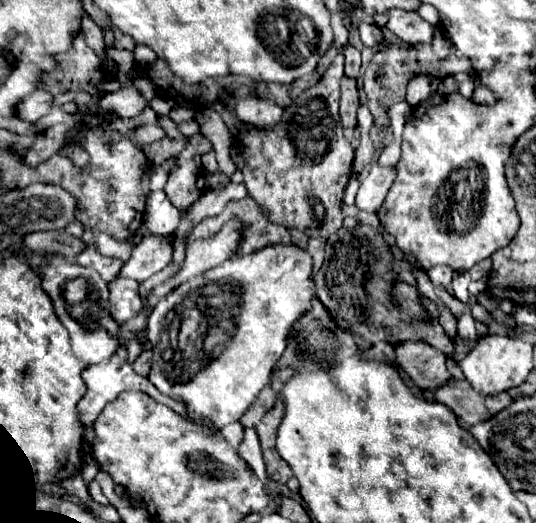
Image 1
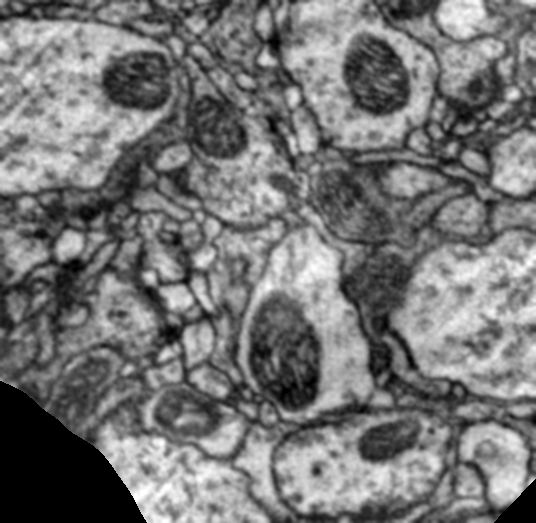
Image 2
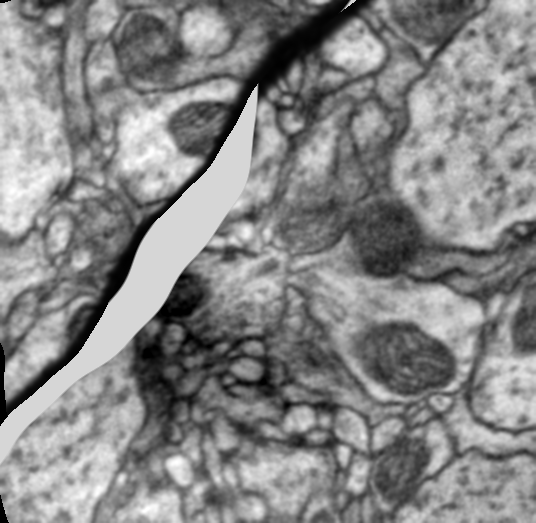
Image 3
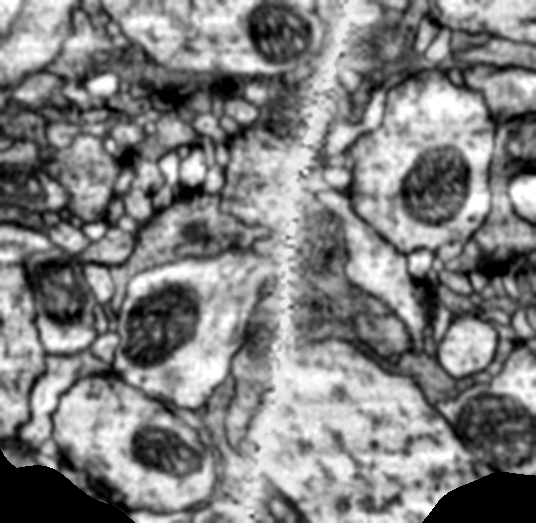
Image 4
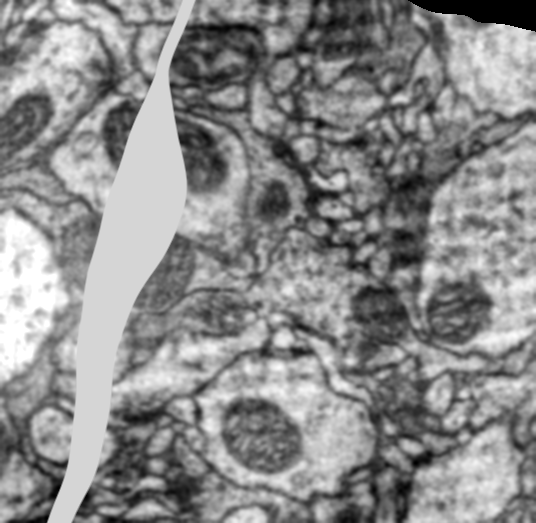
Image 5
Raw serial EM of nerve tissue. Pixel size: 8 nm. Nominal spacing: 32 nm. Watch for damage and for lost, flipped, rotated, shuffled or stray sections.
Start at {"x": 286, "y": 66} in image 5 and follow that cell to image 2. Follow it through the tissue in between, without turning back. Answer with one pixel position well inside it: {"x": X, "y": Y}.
{"x": 172, "y": 372}

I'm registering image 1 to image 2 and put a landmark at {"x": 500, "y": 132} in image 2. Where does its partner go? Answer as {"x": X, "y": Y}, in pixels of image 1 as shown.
{"x": 506, "y": 330}

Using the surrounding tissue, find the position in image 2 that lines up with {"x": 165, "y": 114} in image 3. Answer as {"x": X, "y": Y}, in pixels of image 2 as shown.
{"x": 366, "y": 31}

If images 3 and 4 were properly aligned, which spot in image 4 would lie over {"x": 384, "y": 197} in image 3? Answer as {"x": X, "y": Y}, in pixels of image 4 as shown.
{"x": 322, "y": 327}

